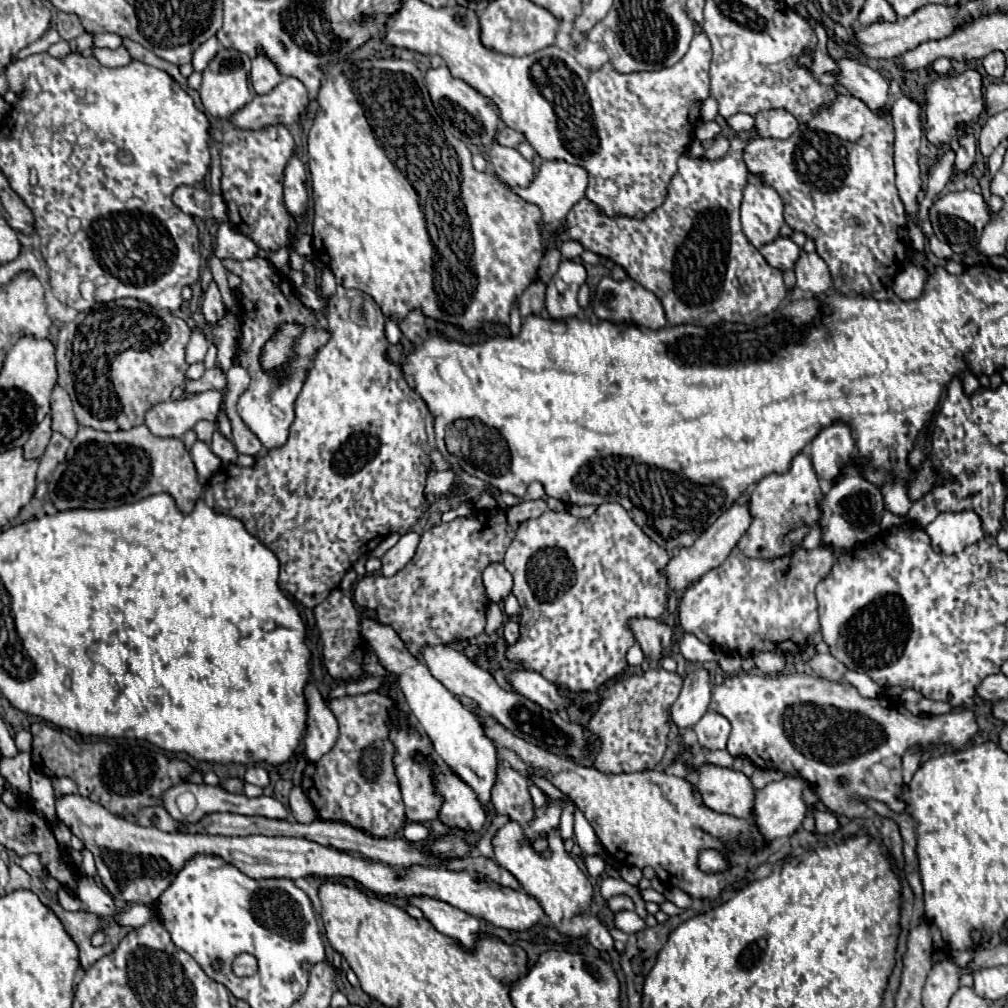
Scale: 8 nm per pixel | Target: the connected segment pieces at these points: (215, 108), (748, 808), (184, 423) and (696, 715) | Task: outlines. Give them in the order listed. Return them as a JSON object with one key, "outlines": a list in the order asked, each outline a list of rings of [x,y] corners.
{"outlines":[[[[219,49],[219,53],[209,61],[205,71],[201,73],[203,79],[199,87],[199,97],[205,111],[209,111],[213,117],[229,119],[233,113],[245,107],[255,95],[249,81],[249,69],[251,69],[251,59],[245,53],[239,53],[235,49]]],[[[703,765],[699,771],[687,769],[687,773],[699,773],[699,783],[695,783],[695,787],[699,789],[707,807],[717,813],[753,821],[755,787],[749,777],[715,765]]],[[[205,391],[177,401],[163,401],[147,411],[145,425],[159,437],[183,437],[197,421],[215,421],[221,397],[221,391]]],[[[695,669],[685,675],[681,693],[671,705],[671,719],[677,727],[693,727],[707,711],[711,701],[711,675],[707,669]]]]}

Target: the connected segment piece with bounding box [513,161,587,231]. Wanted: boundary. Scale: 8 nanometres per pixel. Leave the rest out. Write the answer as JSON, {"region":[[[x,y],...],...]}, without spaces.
{"region":[[[543,161],[543,165],[539,167],[539,173],[535,175],[533,183],[527,189],[513,189],[519,197],[523,197],[529,203],[539,205],[541,213],[543,213],[543,225],[547,231],[553,231],[563,217],[569,213],[569,209],[585,197],[585,189],[587,189],[587,171],[579,165],[571,165],[567,161]]]}

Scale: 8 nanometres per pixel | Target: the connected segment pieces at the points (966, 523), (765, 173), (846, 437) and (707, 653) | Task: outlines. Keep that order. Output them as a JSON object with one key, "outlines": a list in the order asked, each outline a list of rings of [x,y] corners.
{"outlines":[[[[973,511],[941,513],[923,531],[931,537],[931,545],[947,555],[959,553],[963,547],[983,539],[981,521]]],[[[837,95],[835,101],[831,105],[827,105],[825,109],[821,109],[811,121],[799,125],[799,129],[789,137],[789,139],[773,139],[773,137],[755,137],[749,139],[745,149],[743,149],[743,161],[747,165],[747,169],[755,175],[761,175],[763,181],[767,185],[771,185],[779,197],[783,199],[785,205],[785,221],[791,225],[793,231],[803,231],[807,237],[811,237],[817,245],[817,255],[827,263],[831,277],[833,277],[833,285],[837,291],[841,291],[843,295],[865,295],[865,293],[873,293],[875,291],[875,281],[881,281],[883,271],[889,269],[891,265],[903,265],[907,261],[909,255],[910,239],[907,239],[907,227],[905,227],[905,211],[903,211],[903,203],[897,195],[897,187],[895,187],[895,167],[893,167],[893,123],[891,123],[891,115],[887,109],[883,111],[871,111],[863,101],[859,101],[853,95]]],[[[831,423],[821,429],[811,441],[811,459],[815,473],[827,481],[833,481],[841,467],[855,455],[855,439],[847,423]]],[[[689,633],[683,635],[679,647],[681,647],[681,655],[683,655],[687,661],[701,661],[701,663],[703,663],[703,661],[713,661],[713,659],[717,657],[711,645],[701,643],[697,637],[693,637],[693,635],[689,635]]]]}

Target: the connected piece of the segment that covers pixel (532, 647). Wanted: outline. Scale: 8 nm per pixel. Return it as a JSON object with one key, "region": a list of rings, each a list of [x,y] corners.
{"region":[[[605,503],[599,505],[597,511],[587,517],[587,519],[577,519],[567,511],[545,511],[539,519],[533,521],[525,521],[519,525],[517,535],[513,539],[513,543],[507,547],[505,553],[505,561],[503,565],[507,567],[507,571],[513,575],[515,585],[513,585],[513,595],[517,597],[519,605],[521,605],[521,617],[519,617],[519,641],[511,647],[505,649],[505,657],[509,661],[519,663],[523,669],[533,669],[537,673],[541,673],[547,681],[551,681],[555,687],[571,691],[571,693],[581,693],[581,691],[597,691],[599,687],[607,685],[607,681],[613,681],[617,675],[621,675],[627,669],[627,649],[635,643],[635,637],[631,633],[631,629],[627,627],[627,621],[633,617],[653,617],[659,619],[665,611],[667,605],[667,595],[669,595],[669,585],[667,585],[667,577],[663,575],[663,569],[669,561],[669,555],[663,547],[659,547],[655,541],[651,541],[629,517],[629,513],[619,505],[619,503]]]}

